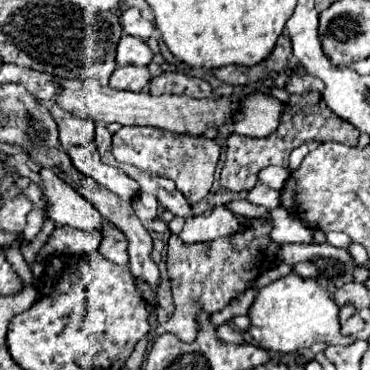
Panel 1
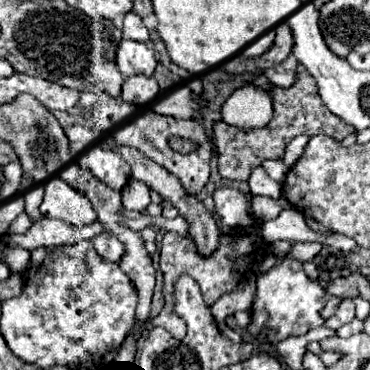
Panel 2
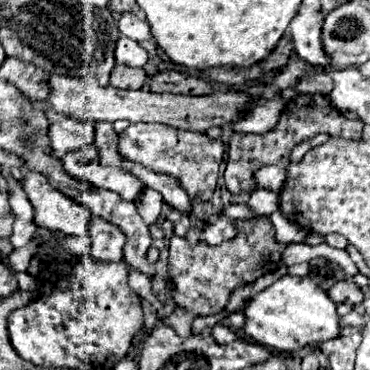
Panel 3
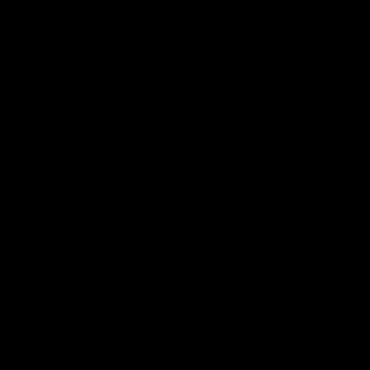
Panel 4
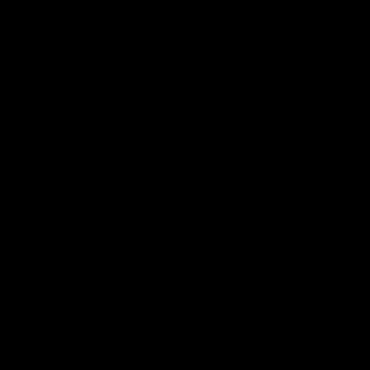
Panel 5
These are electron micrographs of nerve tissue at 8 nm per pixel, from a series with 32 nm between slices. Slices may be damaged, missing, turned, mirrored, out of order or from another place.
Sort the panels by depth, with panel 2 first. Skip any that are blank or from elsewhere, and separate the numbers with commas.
2, 1, 3

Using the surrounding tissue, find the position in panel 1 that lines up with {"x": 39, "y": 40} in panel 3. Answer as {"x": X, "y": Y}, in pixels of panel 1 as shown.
{"x": 35, "y": 46}

